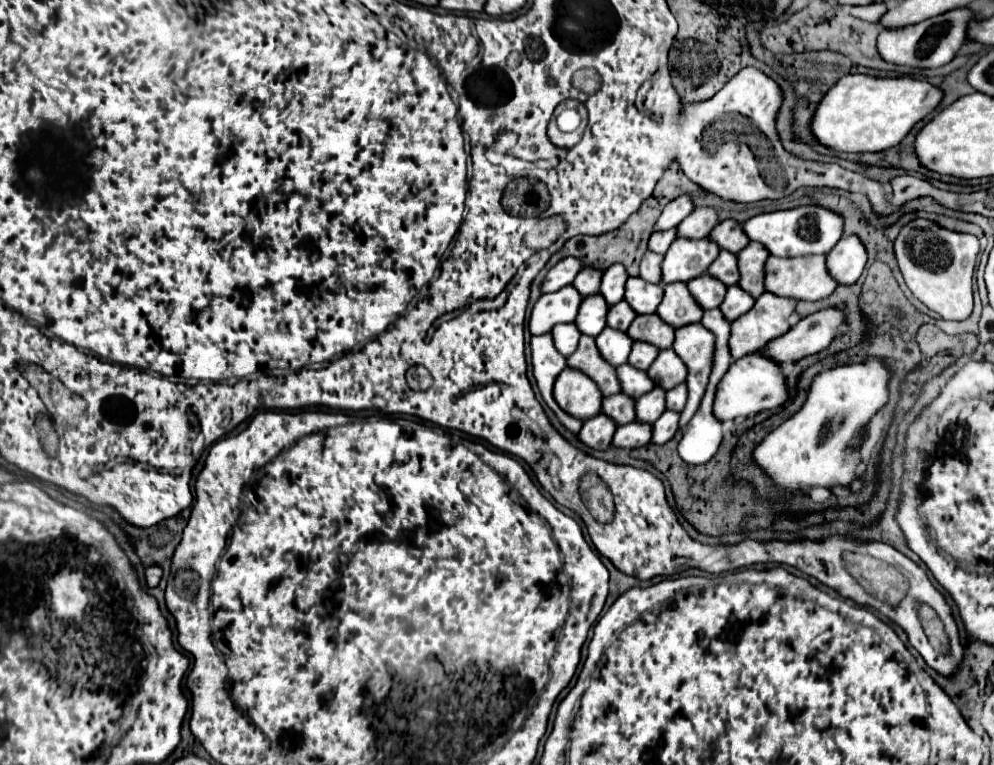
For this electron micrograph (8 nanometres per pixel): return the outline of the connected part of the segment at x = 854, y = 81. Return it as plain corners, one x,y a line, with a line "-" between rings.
844,75
822,99
816,109
812,131
826,147
862,153
882,151
898,145
912,127
928,117
944,99
944,91
928,81
914,77
874,77
874,75

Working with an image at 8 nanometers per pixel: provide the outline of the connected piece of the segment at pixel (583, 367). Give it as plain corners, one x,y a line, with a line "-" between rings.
582,335
580,345
574,351
574,355
568,357
568,367
580,369
590,379
596,381
602,395
612,395
620,391
620,381
616,377
616,367
608,365
604,357
600,357
600,351
596,349
596,339

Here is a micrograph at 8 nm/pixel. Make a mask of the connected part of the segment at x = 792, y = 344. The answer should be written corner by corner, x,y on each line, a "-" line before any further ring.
826,307
820,309
804,319
800,319
798,325
794,325
788,333
772,339
764,353
772,357
774,361
786,363
786,361
798,361
806,355
820,353
828,349
828,345
838,335
840,327
846,325
846,311
840,307

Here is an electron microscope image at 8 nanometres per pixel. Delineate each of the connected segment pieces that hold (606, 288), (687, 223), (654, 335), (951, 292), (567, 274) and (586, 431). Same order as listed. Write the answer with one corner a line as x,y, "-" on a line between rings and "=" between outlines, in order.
616,263
616,265
612,265
612,267
608,267
604,271
600,293
604,295
608,305
614,305
614,303
624,299
624,283
626,283
626,279
628,279
628,273
626,273
624,265
620,265
620,263
=
696,207
680,225
678,225
678,237
688,239
700,239
708,237
708,233
718,223
718,211
714,207
=
656,313
638,315
626,333
634,341
648,341
648,343
656,345
658,349
672,347
672,337
674,337
672,325
664,325
664,321
660,321
660,317
656,317
=
912,219
900,229
894,241
898,267
912,295
928,309
936,311
942,319
954,321
962,321
972,313
972,275
978,251
978,237
944,229
930,219
=
566,257
564,261
558,261
546,275
544,283
542,283
542,293
552,293
562,289
564,285
572,283
576,273
582,269
580,261
576,261
576,257
=
598,413
596,417
590,417
584,421
578,437
588,447
604,451
610,447
614,431
616,431
616,425
612,425
612,419
604,417
604,413

